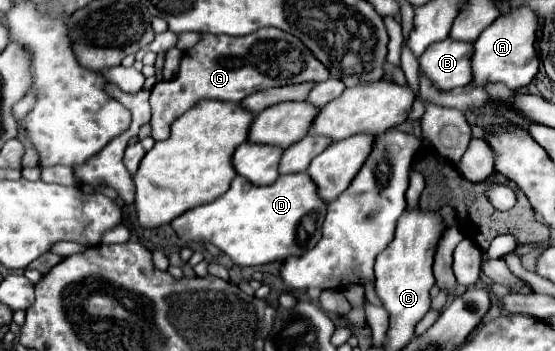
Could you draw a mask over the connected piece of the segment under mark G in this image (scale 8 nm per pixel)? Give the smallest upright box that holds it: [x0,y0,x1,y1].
[150,27,330,141]

